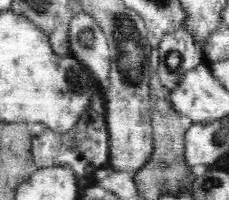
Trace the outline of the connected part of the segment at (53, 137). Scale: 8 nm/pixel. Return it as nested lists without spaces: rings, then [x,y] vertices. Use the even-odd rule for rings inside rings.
[[[86,107],[80,114],[75,126],[67,132],[53,132],[47,124],[33,123],[29,125],[33,141],[32,154],[38,168],[69,164],[73,166],[79,177],[94,174],[104,167],[108,161],[108,128],[106,115],[97,113],[95,109]]]

